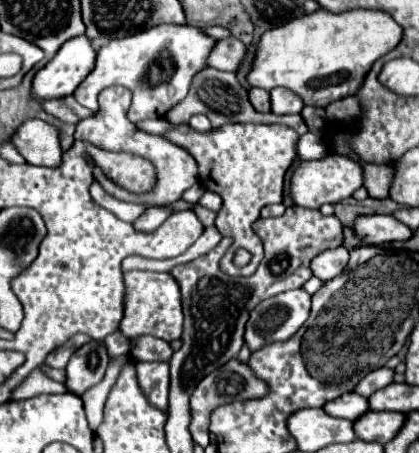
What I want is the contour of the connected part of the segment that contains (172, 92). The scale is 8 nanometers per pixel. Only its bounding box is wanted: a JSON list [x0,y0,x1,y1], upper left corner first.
[73,25,215,123]

